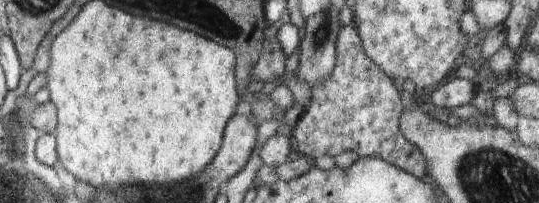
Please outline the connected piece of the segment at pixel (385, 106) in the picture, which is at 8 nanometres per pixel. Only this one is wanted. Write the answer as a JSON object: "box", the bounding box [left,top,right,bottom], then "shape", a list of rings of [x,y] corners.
{"box":[290,24,426,178],"shape":[[[342,24],[338,31],[336,64],[332,74],[312,88],[310,104],[298,119],[293,130],[290,130],[294,136],[294,148],[311,160],[325,154],[334,157],[344,151],[353,150],[359,157],[376,157],[392,166],[397,166],[397,169],[412,176],[426,178],[426,159],[417,146],[407,141],[399,130],[403,110],[401,98],[394,82],[365,55],[355,25],[344,26]]]}

